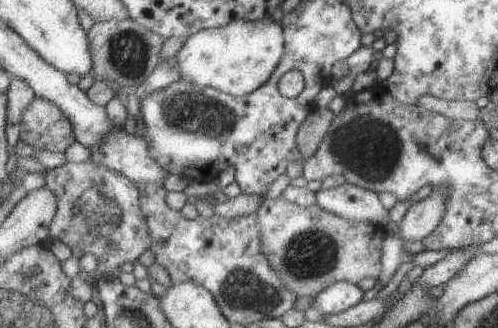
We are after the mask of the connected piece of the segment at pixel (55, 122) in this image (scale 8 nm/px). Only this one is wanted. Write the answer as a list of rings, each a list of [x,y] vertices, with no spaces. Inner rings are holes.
[[[35,96],[23,112],[20,140],[25,144],[47,151],[64,153],[71,144],[78,142],[73,124],[57,104],[49,98]]]

